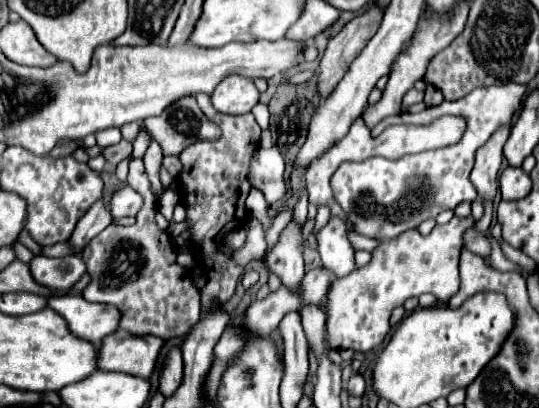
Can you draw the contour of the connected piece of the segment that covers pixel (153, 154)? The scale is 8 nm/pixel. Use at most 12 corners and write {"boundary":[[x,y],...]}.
{"boundary":[[147,130],[150,136],[143,162],[156,201],[163,193],[159,169],[163,159],[160,145]]}

